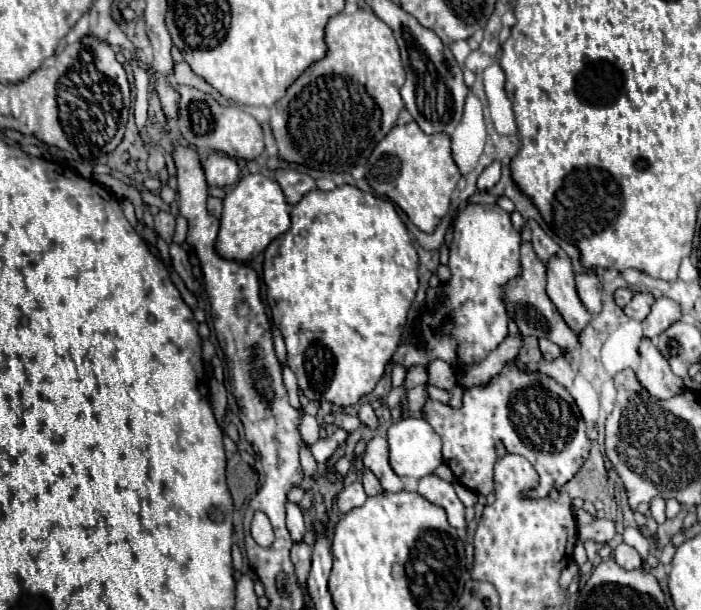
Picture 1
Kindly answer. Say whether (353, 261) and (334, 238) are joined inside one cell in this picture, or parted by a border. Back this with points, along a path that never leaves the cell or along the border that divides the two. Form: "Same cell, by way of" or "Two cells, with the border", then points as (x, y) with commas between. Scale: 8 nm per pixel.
Same cell, by way of (342, 250)

